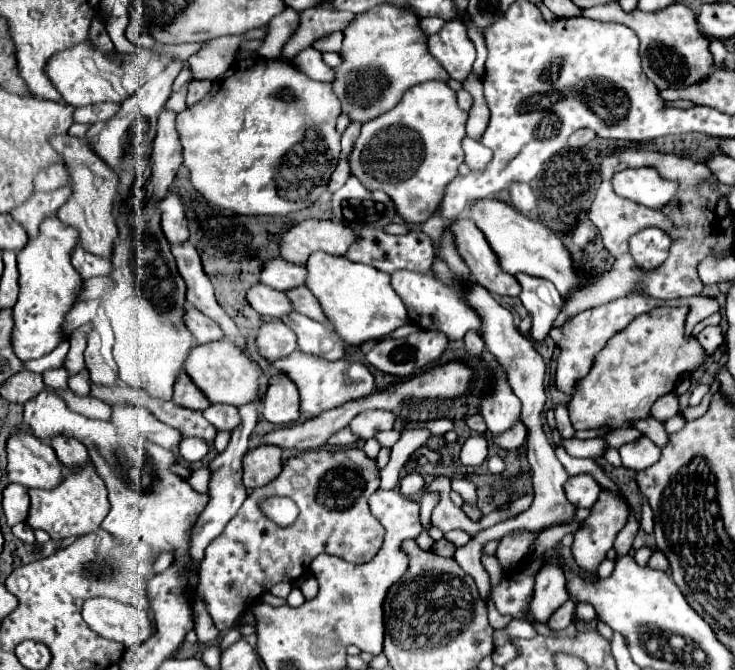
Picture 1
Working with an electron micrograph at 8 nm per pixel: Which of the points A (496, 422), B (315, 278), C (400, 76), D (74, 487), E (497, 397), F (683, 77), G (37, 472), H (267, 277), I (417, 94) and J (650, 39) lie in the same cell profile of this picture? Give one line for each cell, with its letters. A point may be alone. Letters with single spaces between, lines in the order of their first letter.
A E
B
C
D
F J
G
H
I

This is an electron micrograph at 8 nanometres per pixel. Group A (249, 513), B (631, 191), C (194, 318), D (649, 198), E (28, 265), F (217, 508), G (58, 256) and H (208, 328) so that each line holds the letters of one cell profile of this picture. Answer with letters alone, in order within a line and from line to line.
A
B D
C H
E G
F

